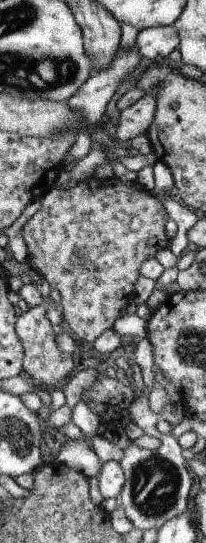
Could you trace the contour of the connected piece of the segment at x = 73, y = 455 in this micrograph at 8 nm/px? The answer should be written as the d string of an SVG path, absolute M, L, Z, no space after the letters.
M66 440L55 457L55 461L67 465L70 469L83 474L85 478L96 477L101 466L101 460L88 446L88 441Z

